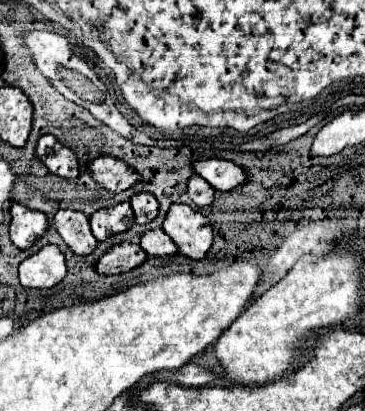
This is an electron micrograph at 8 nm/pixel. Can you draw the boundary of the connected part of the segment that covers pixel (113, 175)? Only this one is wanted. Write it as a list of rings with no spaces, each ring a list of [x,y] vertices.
[[[98,156],[96,160],[88,162],[88,172],[90,176],[102,184],[102,188],[106,188],[108,192],[122,192],[126,188],[130,188],[132,184],[136,184],[140,180],[140,176],[126,166],[124,162],[120,162],[114,156]]]

